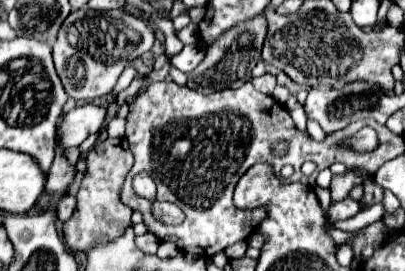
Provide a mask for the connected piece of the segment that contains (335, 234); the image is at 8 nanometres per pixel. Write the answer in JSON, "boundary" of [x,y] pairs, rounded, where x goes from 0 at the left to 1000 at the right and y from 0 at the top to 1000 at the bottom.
{"boundary":[[[807,808],[807,856],[832,900],[847,900],[872,878],[874,856],[849,856],[825,838]]]}

